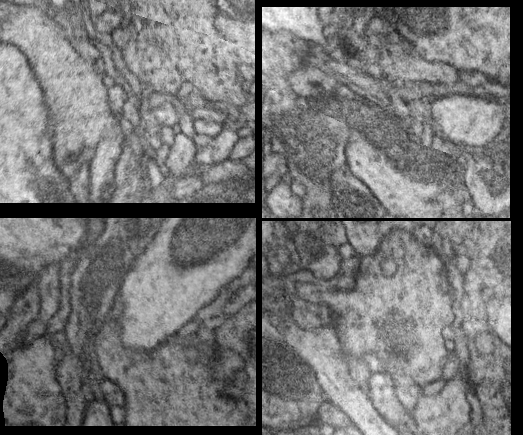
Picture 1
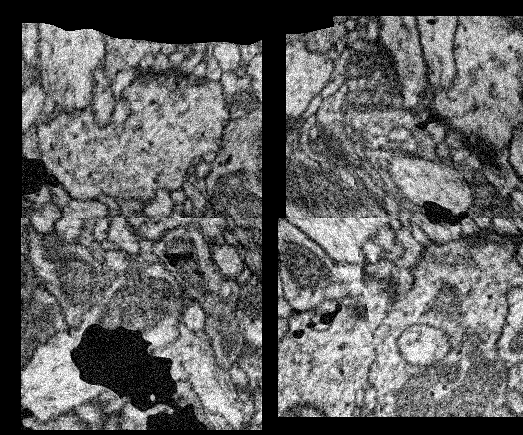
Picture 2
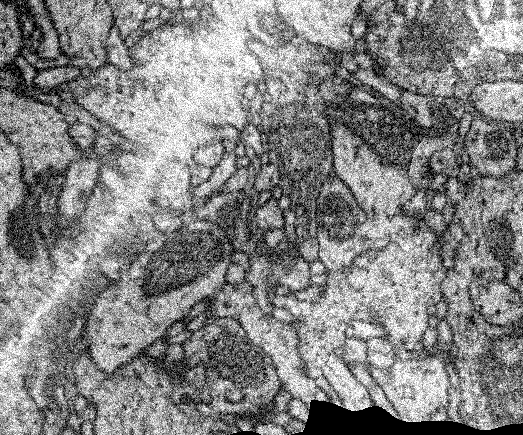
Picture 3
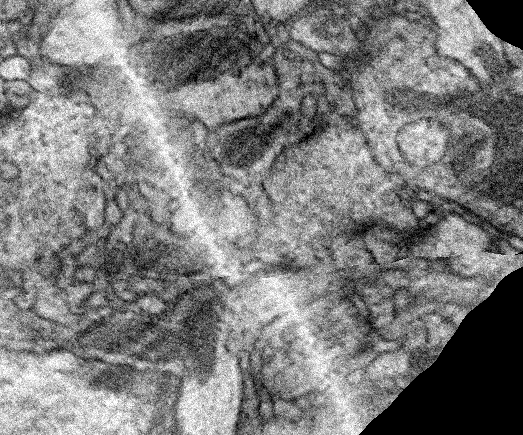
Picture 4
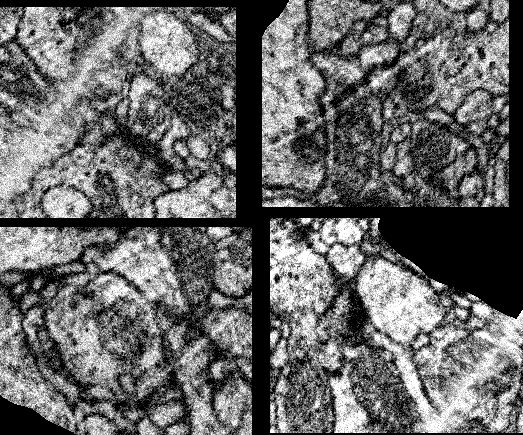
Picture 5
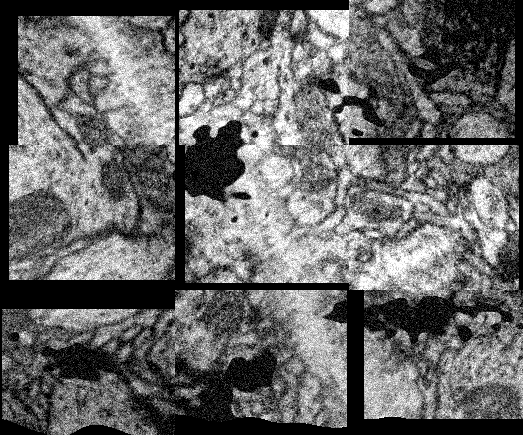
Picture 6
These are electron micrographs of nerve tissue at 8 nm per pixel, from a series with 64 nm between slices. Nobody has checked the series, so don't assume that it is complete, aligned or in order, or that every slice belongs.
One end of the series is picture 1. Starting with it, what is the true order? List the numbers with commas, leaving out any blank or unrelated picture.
1, 3, 2, 4, 5, 6

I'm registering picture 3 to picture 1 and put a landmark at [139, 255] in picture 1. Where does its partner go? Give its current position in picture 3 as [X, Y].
[111, 275]

